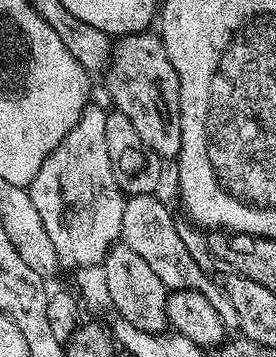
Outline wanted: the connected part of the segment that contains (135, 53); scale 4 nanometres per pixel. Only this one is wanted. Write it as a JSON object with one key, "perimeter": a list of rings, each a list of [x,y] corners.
{"perimeter":[[[146,30],[120,37],[114,43],[113,57],[109,60],[103,79],[109,87],[109,96],[113,99],[112,107],[118,112],[127,114],[139,138],[143,138],[143,142],[151,151],[159,154],[162,161],[169,162],[179,154],[183,142],[181,115],[179,114],[179,74],[175,74],[175,66],[171,66],[171,58],[167,58],[167,50],[163,46],[160,35],[153,33],[152,36],[151,33],[152,31]]]}

